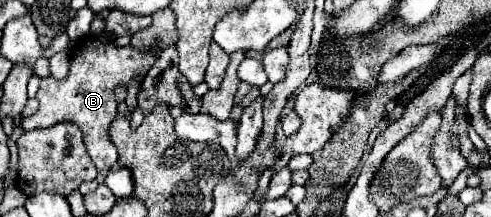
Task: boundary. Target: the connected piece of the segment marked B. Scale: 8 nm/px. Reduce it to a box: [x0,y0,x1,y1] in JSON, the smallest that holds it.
[21,38,159,170]

